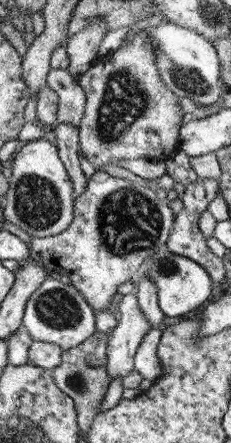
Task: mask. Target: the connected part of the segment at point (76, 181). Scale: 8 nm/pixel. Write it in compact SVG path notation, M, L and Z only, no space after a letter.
M58 123L55 127L58 155L70 175L74 198L78 197L80 193L84 193L87 184L86 175L82 172L78 159L80 153L78 127L78 125L70 125L70 123Z

